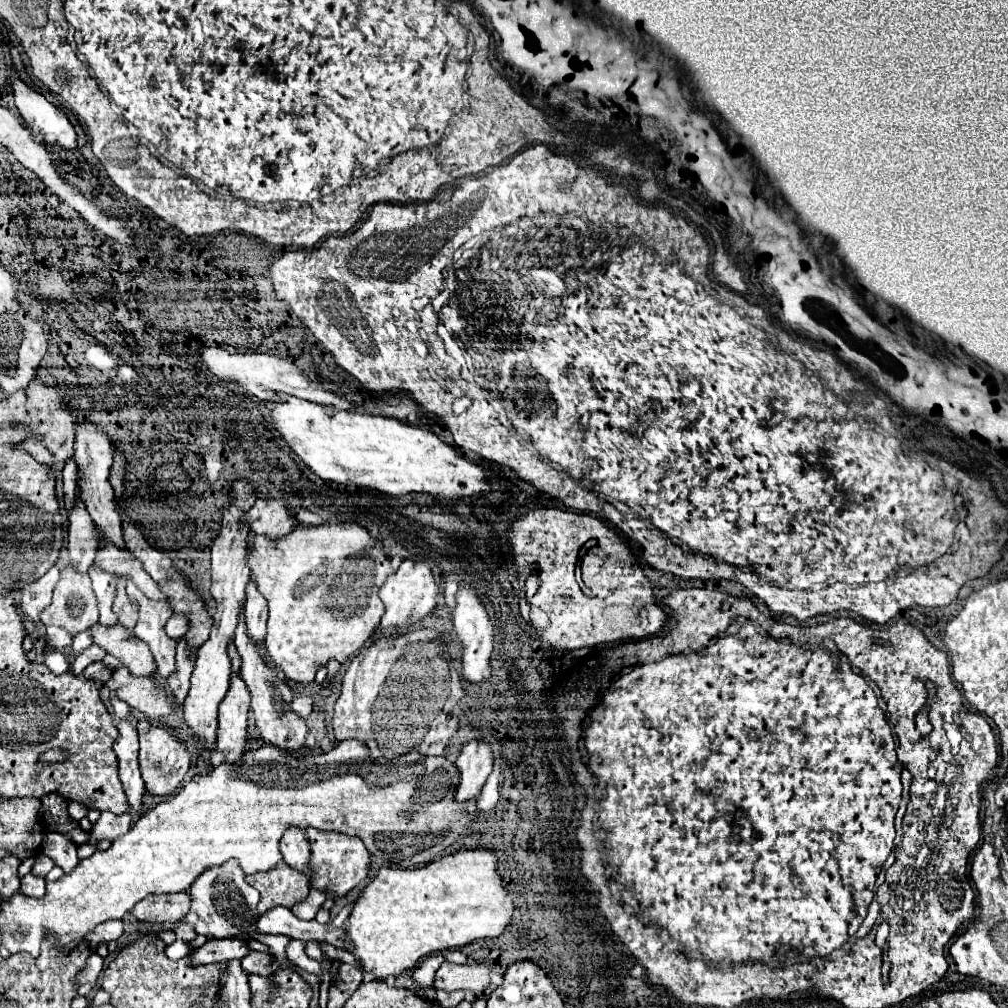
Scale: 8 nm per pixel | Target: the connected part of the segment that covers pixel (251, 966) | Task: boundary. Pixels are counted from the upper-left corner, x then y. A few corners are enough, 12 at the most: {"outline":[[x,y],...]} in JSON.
{"outline":[[251,951],[241,959],[245,973],[271,975],[279,963],[271,955]]}

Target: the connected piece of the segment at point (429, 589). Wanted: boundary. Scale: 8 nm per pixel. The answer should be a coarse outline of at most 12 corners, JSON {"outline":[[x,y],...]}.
{"outline":[[405,559],[379,589],[377,631],[411,627],[437,605],[425,563]]}

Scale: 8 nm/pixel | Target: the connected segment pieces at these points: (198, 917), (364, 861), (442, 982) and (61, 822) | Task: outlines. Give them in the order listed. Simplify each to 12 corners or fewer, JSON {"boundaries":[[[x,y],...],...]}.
{"boundaries":[[[237,861],[205,869],[173,925],[215,939],[257,925],[259,891]],[[305,829],[309,887],[337,899],[367,877],[369,851],[343,833]],[[445,961],[433,987],[441,991],[473,991],[489,985],[489,967]],[[51,793],[43,797],[39,817],[47,831],[91,841],[79,823],[69,817],[67,801]]]}

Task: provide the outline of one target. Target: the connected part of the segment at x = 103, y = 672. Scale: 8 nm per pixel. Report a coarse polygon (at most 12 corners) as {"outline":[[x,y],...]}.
{"outline":[[91,663],[83,671],[85,679],[109,681],[111,669]]}

